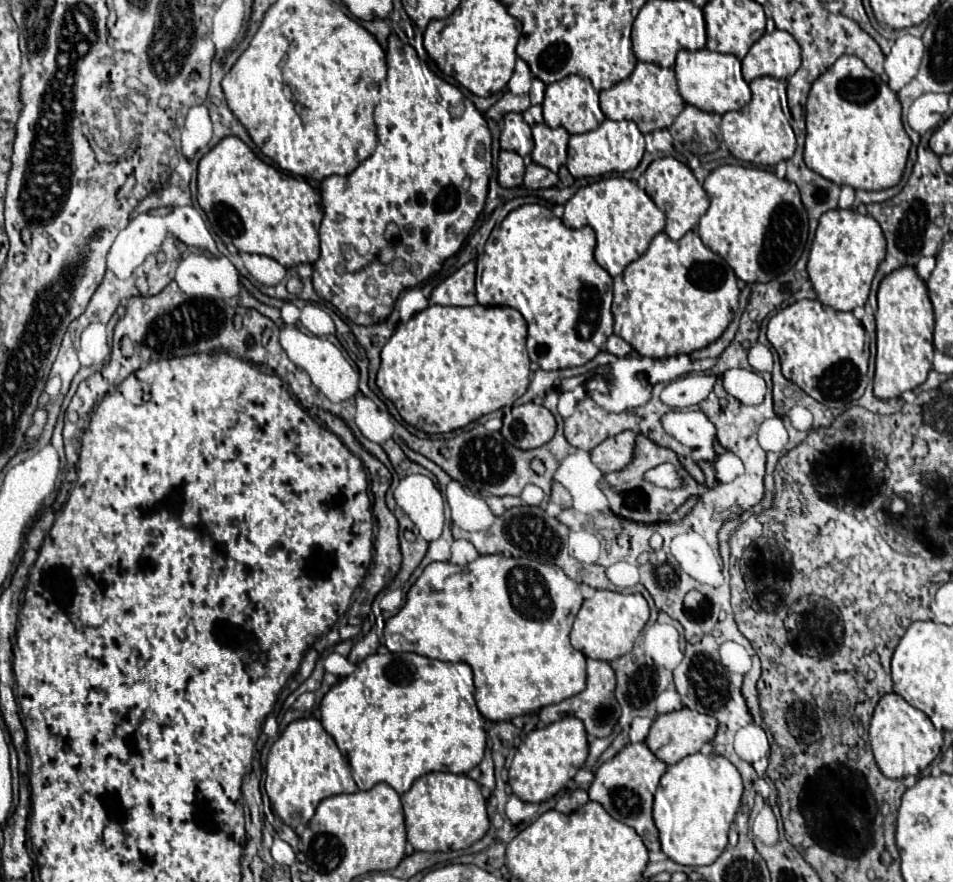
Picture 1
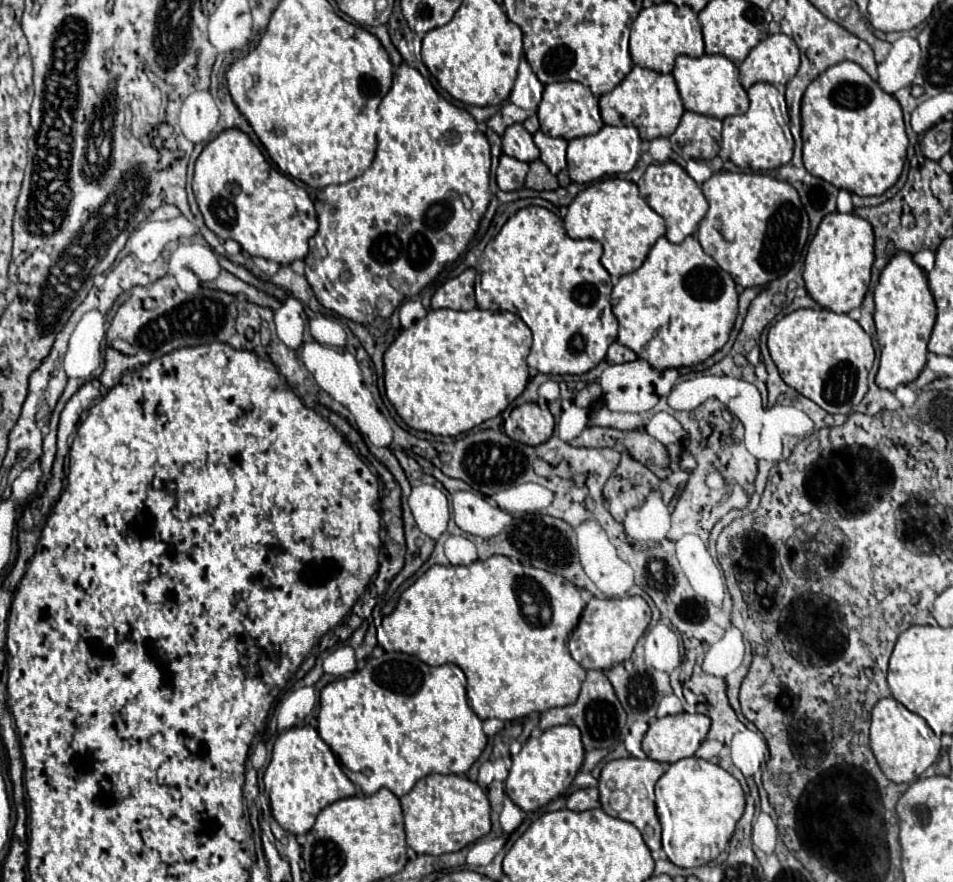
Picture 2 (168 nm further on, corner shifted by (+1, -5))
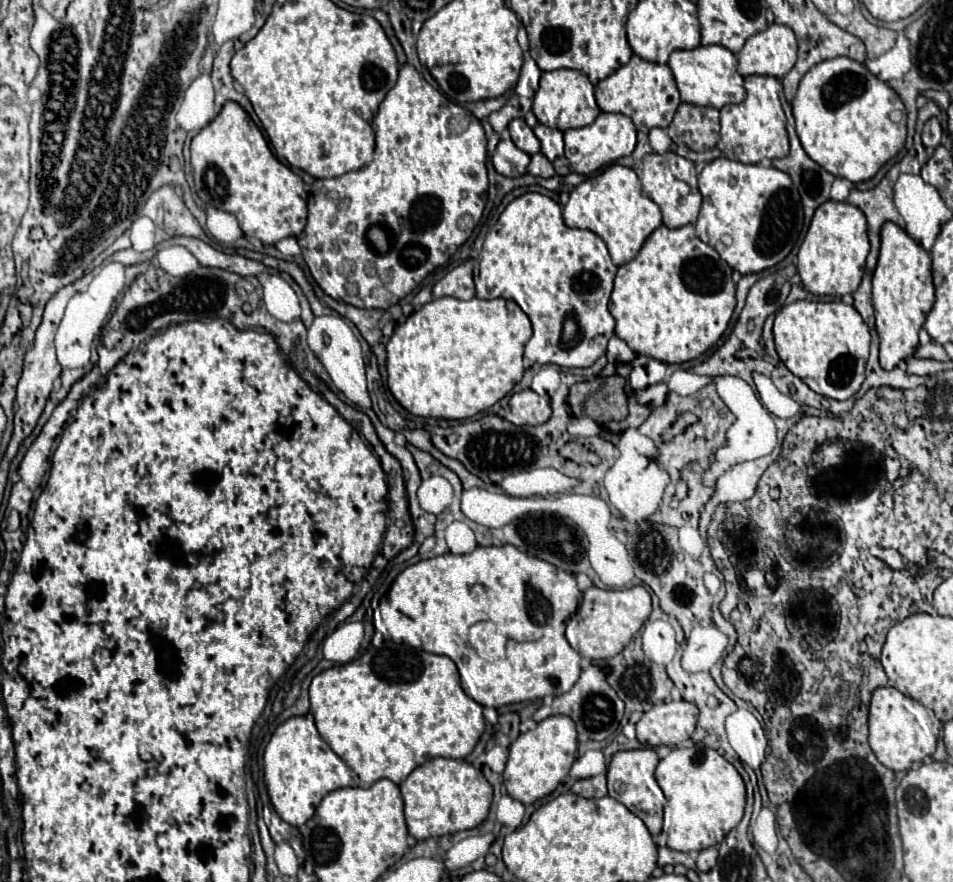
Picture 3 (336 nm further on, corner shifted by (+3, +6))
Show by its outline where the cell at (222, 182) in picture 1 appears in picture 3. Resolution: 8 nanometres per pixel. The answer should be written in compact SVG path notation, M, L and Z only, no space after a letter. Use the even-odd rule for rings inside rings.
M233 101L191 141L195 191L207 205L237 217L247 237L275 245L285 237L299 237L307 223L307 191L303 179L271 153L253 119Z

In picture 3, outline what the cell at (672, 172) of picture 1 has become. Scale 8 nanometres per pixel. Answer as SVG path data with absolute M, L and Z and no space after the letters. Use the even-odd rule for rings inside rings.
M673 151L649 153L643 157L639 175L641 175L641 183L643 183L643 193L659 205L659 209L663 213L663 223L669 229L677 229L677 227L697 221L699 209L701 209L701 193L697 189L695 165L689 159L685 159Z

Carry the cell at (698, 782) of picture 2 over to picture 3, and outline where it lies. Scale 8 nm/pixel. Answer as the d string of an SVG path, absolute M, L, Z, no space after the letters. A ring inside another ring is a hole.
M675 747L655 769L655 779L667 800L663 826L667 847L681 853L703 851L725 839L741 821L745 807L745 783L737 769L715 749Z

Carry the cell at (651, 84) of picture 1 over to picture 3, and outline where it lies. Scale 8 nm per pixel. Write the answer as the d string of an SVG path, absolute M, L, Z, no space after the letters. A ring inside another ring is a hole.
M637 55L631 57L627 65L617 69L613 75L603 79L595 87L595 99L601 111L605 113L623 113L629 115L637 127L637 131L649 133L653 127L669 127L681 97L673 79L673 73L669 65L659 65L659 63L649 63Z

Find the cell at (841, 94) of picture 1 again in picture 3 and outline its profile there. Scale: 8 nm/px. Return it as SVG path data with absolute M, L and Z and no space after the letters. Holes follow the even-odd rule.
M849 57L821 61L803 75L793 99L793 117L805 153L835 177L849 179L855 185L871 179L887 161L891 161L903 149L907 137L907 111L899 95L869 73L865 65Z

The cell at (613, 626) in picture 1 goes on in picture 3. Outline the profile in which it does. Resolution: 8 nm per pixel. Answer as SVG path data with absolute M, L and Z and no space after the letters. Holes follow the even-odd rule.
M637 585L623 591L609 591L591 587L583 593L583 601L577 613L567 623L569 645L587 661L615 657L631 641L631 637L643 627L651 615L651 595L645 587Z

